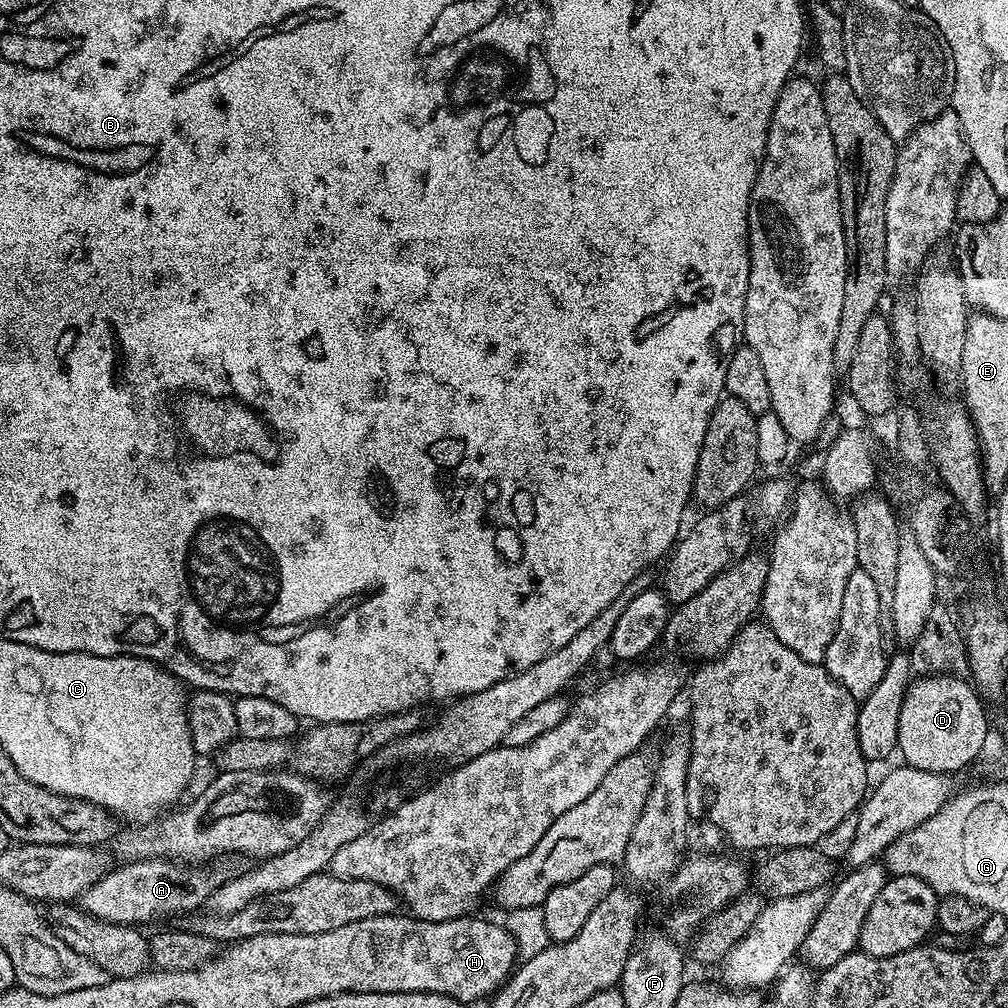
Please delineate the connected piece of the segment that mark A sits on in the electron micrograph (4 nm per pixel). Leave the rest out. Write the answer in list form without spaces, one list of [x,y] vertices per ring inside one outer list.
[[[172,858],[121,863],[121,868],[113,867],[106,871],[78,897],[79,907],[88,915],[111,924],[145,926],[163,916],[176,916],[179,912],[192,912],[200,907],[203,909],[211,895],[234,875],[233,869],[228,869],[224,862],[217,863],[220,864],[217,868],[187,868],[184,864],[187,863]]]

